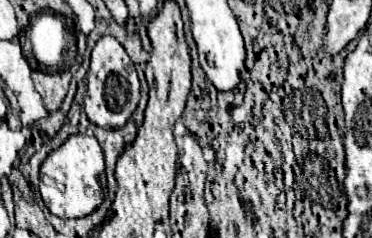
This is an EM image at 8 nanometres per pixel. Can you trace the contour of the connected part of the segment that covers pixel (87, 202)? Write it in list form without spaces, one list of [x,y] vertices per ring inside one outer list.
[[[70,135],[56,151],[52,151],[40,169],[40,195],[50,213],[66,219],[86,217],[94,213],[102,201],[104,191],[100,175],[104,173],[102,147],[94,135]]]

